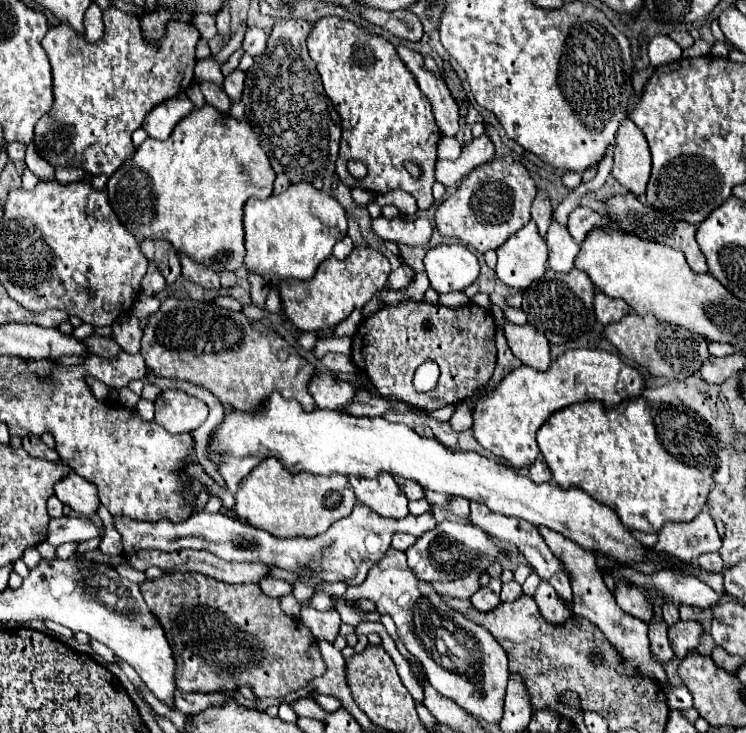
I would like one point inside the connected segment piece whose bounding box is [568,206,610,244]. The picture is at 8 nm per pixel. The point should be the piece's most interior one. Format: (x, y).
(582, 220)

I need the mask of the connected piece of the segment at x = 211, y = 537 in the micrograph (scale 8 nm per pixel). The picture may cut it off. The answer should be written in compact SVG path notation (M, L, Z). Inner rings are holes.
M356 504L352 514L342 518L340 522L334 522L324 534L318 534L314 538L290 538L290 540L278 540L270 536L264 530L256 530L246 522L240 522L238 518L226 516L226 514L192 514L184 522L170 522L160 520L156 524L148 524L130 516L114 516L114 528L122 536L122 544L136 548L142 544L142 548L156 548L162 552L174 552L182 548L192 550L206 550L214 556L220 556L222 560L232 562L248 562L248 560L260 560L260 564L276 566L282 570L290 570L298 576L320 576L324 582L344 582L350 586L360 586L364 578L368 576L370 568L376 566L386 550L390 548L392 536L396 532L406 532L416 538L420 538L428 528L434 528L438 522L432 512L426 512L422 516L408 514L402 520L386 520L380 518L374 510L370 510L364 504Z

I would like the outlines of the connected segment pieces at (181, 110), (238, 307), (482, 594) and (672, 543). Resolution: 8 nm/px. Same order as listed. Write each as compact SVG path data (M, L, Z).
M186 94L176 96L172 100L166 100L164 104L156 106L144 120L144 130L148 132L150 138L156 140L168 140L174 126L186 118L190 112L194 112L194 104Z
M231 296L218 297L214 299L212 303L234 312L242 311L243 308L242 304Z
M480 588L476 594L472 594L470 602L480 612L490 612L492 608L496 608L500 604L500 596L494 594L490 588Z
M700 512L692 522L668 522L658 536L660 540L652 550L666 552L690 564L694 564L698 556L716 552L722 546L714 520L708 512Z

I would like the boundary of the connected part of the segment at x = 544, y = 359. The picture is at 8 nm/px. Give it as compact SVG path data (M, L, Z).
M492 306L492 312L494 312L496 324L504 326L506 340L508 340L508 346L514 352L514 356L518 360L522 360L522 364L532 366L538 372L546 372L552 362L548 338L544 334L540 334L536 328L532 328L530 324L526 324L526 326L510 324L508 320L504 320L504 312L496 306Z

